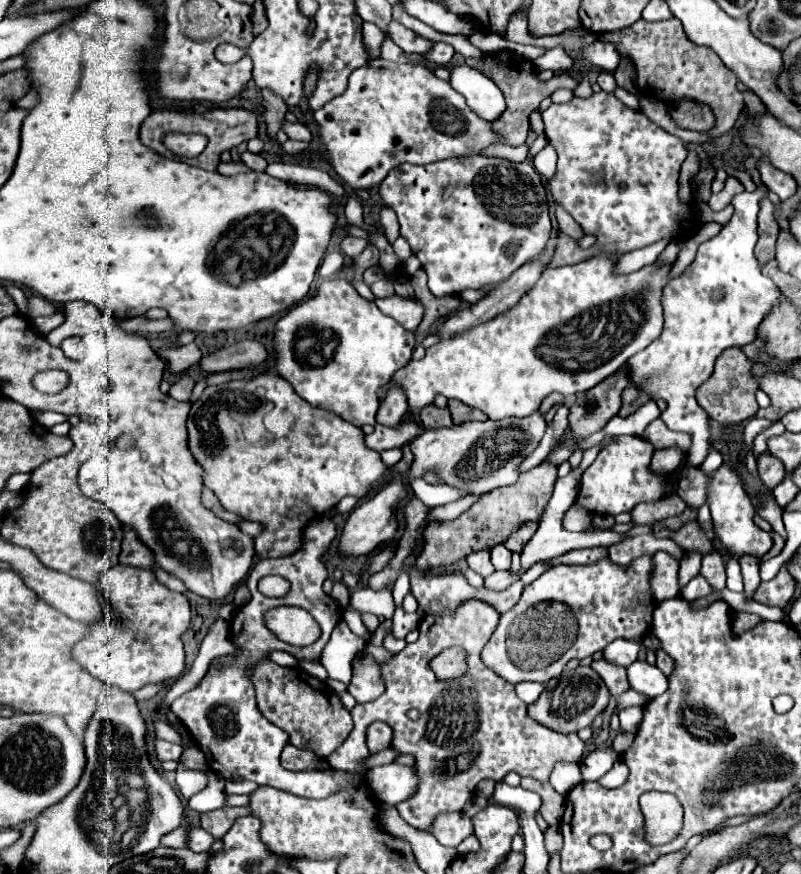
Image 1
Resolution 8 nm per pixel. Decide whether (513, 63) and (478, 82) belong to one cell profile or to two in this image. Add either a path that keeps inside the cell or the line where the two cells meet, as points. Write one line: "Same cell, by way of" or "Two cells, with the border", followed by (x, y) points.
Two cells, with the border (466, 63), (472, 68), (478, 68), (489, 78), (492, 78), (493, 82), (503, 91), (506, 102), (505, 111), (500, 118), (497, 118), (492, 123)

